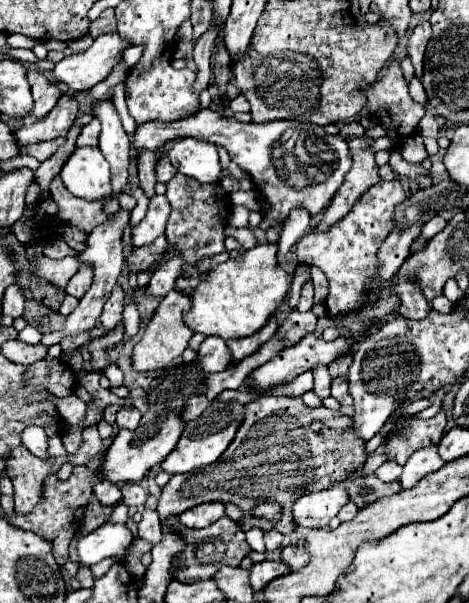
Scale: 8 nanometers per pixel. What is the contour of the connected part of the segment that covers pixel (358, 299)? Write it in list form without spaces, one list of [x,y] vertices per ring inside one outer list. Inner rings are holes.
[[[380,180],[366,194],[362,194],[360,200],[354,204],[354,208],[330,230],[310,232],[298,240],[298,248],[296,248],[298,262],[320,268],[330,282],[326,306],[332,316],[352,314],[368,304],[368,298],[362,292],[366,290],[366,282],[374,278],[376,250],[380,242],[392,232],[394,206],[402,202],[402,198],[406,198],[406,194],[398,180],[390,180],[390,182]]]

